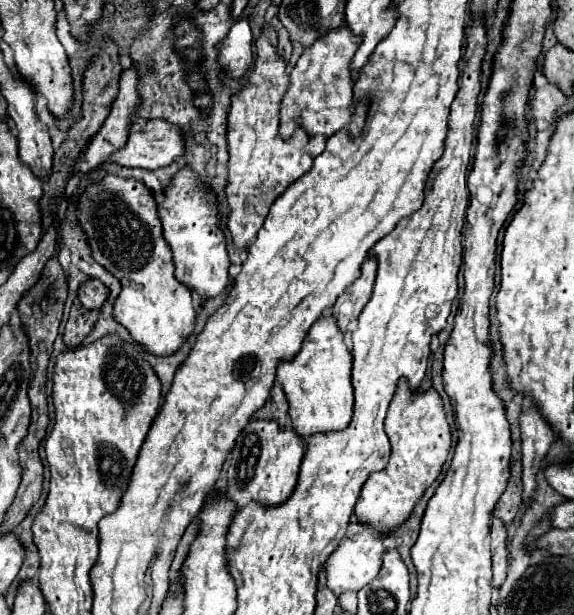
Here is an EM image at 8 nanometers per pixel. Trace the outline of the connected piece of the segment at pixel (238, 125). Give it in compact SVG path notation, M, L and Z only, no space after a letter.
M266 25L256 41L256 63L250 79L244 89L232 97L228 115L228 183L224 193L230 209L226 227L234 249L246 249L256 239L274 199L312 167L312 157L306 153L306 133L296 133L292 141L284 141L278 135L280 103L290 85L284 69L286 63L276 53L276 31Z

